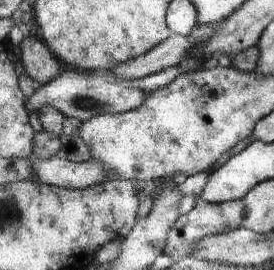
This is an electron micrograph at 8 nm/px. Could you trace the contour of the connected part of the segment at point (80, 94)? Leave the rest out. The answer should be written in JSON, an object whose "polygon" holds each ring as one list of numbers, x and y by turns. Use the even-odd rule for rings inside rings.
{"polygon":[[175,66,138,80,130,80,116,76,114,72,105,73,105,75,95,75,93,72,78,70,62,71,55,79,39,86,39,89,29,96,29,113,32,114,33,124,38,132,39,129,42,129,38,111,45,106,54,107,65,117,75,117,81,122,91,120,93,116,100,116,104,113,120,114,139,108,151,93,167,87,181,73,183,71,178,69,178,66]]}

